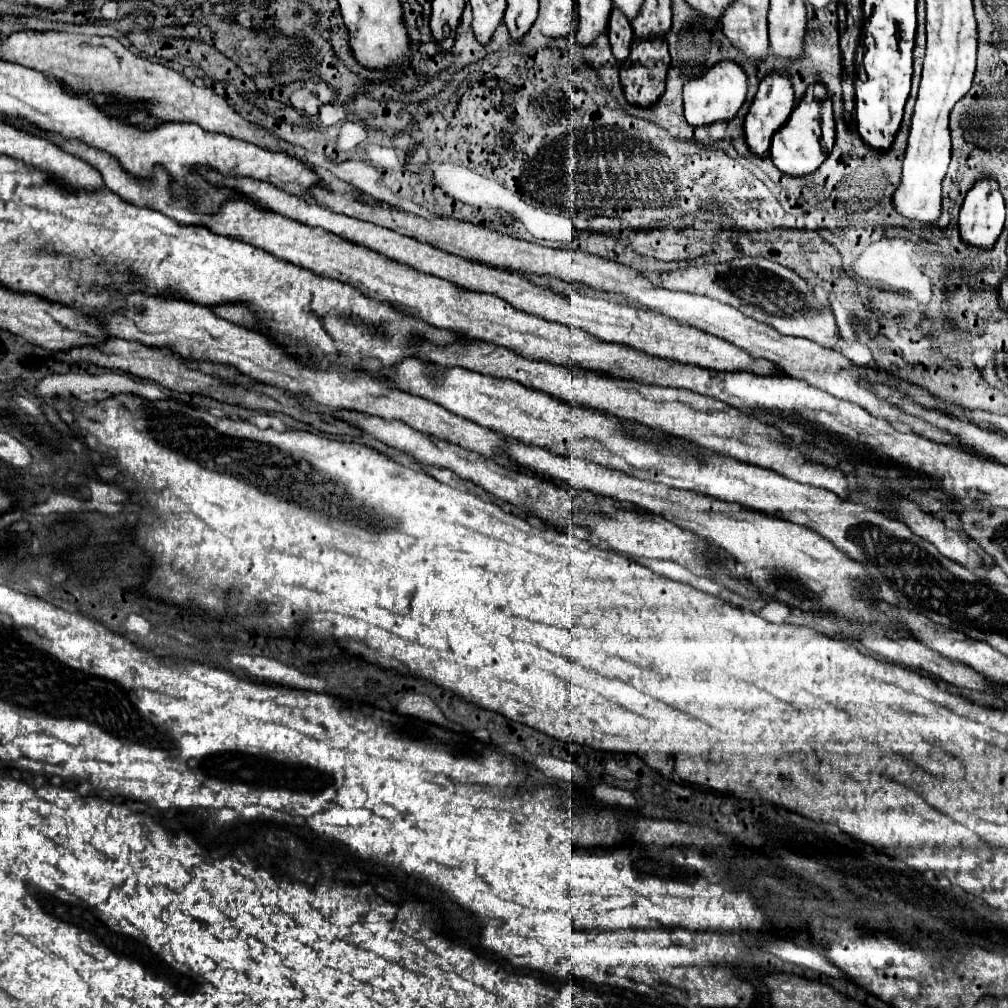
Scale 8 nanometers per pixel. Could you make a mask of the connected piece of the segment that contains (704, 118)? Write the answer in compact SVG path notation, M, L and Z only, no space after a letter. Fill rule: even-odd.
M726 60L718 66L706 70L700 78L692 78L684 84L684 116L690 126L712 124L718 120L730 120L736 116L740 106L746 100L748 74L742 66Z

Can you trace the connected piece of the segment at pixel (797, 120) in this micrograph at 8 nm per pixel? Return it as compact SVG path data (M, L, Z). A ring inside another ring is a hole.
M826 90L824 96L816 96L814 92L806 92L798 106L792 110L786 124L782 124L776 134L772 136L770 144L770 158L776 164L776 168L790 176L806 176L814 172L830 154L836 138L836 122L832 112L832 96Z

